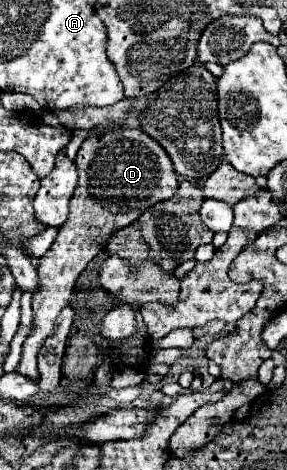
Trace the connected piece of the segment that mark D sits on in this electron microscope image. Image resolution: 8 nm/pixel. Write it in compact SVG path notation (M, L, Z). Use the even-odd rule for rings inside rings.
M116 129L116 131L104 133L104 135L88 135L88 139L82 143L76 159L74 159L74 163L78 167L80 177L78 177L78 187L76 187L76 191L74 191L74 195L70 199L70 217L60 227L58 237L52 243L52 247L46 251L46 255L38 259L40 291L32 299L34 327L32 327L32 333L26 337L26 341L22 345L22 359L20 359L18 367L16 367L16 373L28 377L34 383L38 383L38 371L36 371L38 351L44 345L44 339L48 339L48 335L52 335L54 319L68 305L68 299L72 295L72 287L74 287L74 281L78 279L78 275L106 247L108 239L120 227L126 227L126 225L134 223L148 207L152 207L158 201L170 199L178 189L178 175L176 175L176 171L172 167L172 161L168 159L168 153L164 151L164 147L160 147L156 143L156 139L152 139L150 135L146 135L140 129Z

